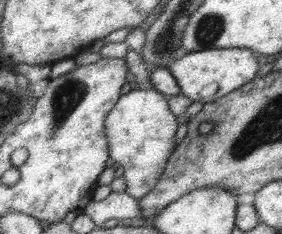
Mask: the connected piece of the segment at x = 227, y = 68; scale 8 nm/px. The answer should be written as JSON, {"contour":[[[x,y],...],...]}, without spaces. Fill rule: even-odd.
{"contour":[[[240,47],[212,48],[187,52],[180,59],[177,58],[168,68],[179,85],[180,94],[189,97],[193,102],[208,104],[236,91],[255,78],[260,69],[256,55],[253,50]]]}

